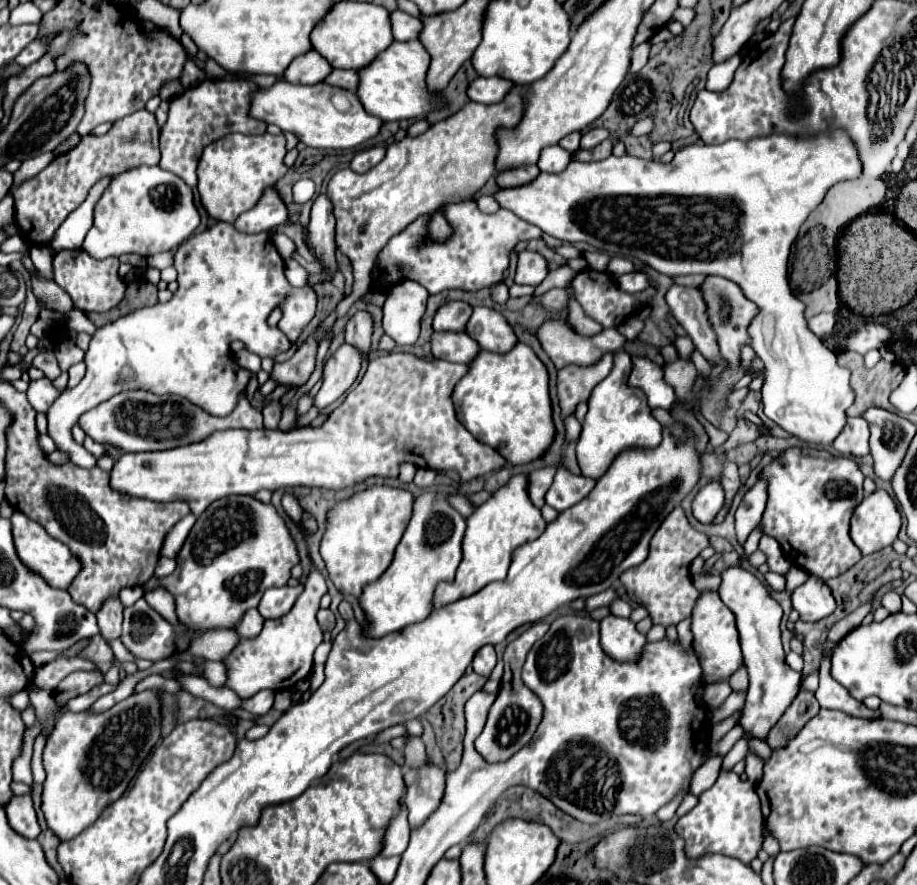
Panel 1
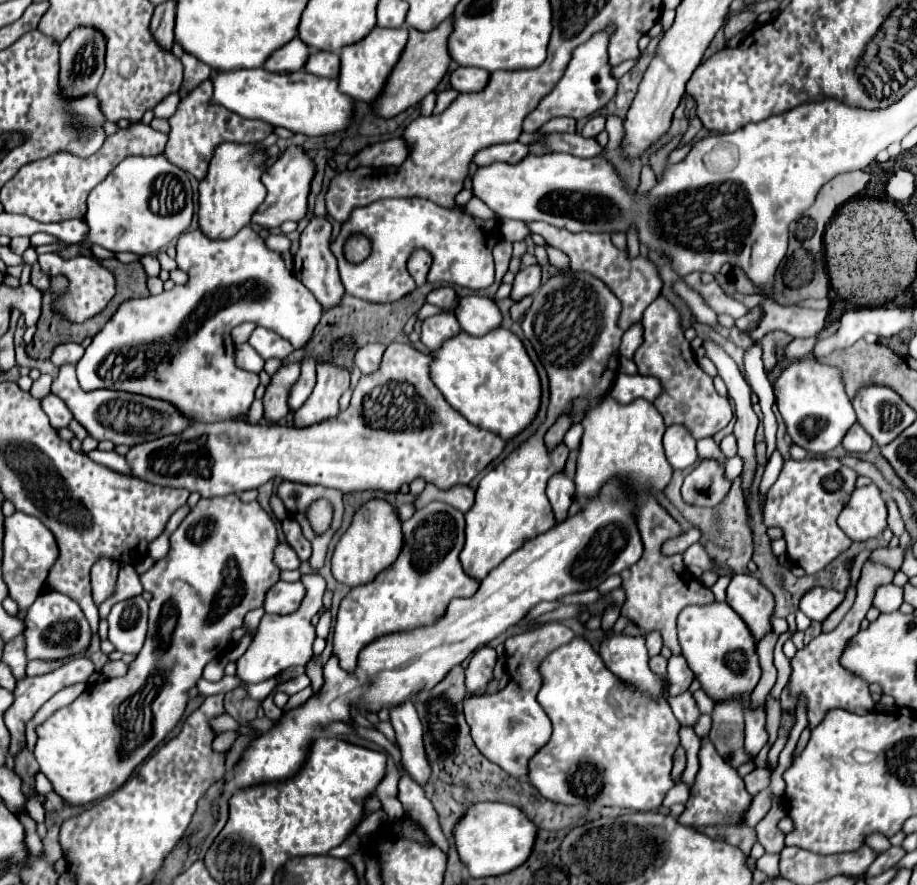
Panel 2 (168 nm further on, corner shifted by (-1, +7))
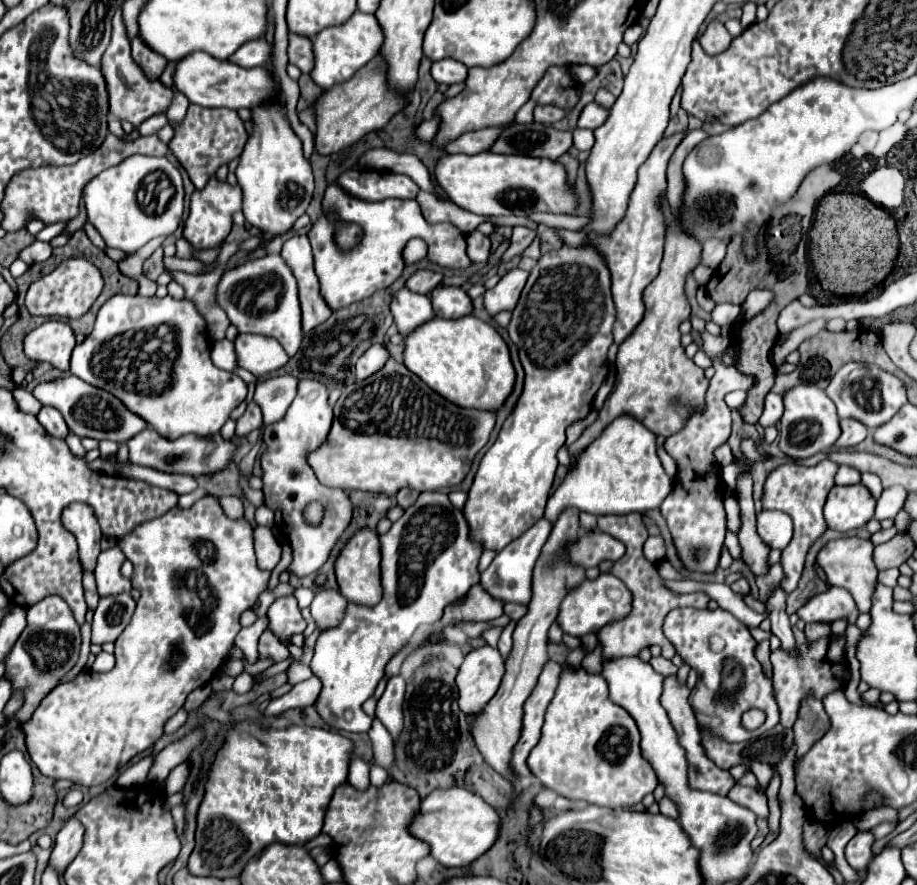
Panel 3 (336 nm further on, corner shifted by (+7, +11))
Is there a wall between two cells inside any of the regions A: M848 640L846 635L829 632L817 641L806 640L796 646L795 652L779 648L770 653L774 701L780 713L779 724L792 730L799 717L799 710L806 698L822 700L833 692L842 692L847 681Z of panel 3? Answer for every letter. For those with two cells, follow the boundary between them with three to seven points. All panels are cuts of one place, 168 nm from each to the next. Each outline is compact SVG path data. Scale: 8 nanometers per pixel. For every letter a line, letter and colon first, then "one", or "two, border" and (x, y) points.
A: one

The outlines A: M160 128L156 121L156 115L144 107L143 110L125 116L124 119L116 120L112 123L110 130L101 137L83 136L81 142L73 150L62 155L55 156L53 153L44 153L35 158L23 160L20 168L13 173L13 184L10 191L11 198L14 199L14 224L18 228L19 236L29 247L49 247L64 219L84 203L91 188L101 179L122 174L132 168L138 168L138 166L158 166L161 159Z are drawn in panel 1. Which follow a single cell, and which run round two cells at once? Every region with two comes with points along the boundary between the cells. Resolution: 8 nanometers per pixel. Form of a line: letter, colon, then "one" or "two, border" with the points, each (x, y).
A: two, border (55, 156), (36, 175), (30, 176), (20, 185), (12, 188)

